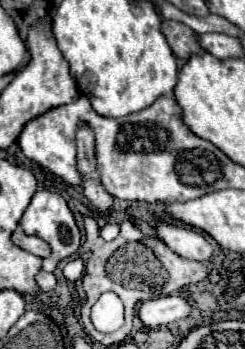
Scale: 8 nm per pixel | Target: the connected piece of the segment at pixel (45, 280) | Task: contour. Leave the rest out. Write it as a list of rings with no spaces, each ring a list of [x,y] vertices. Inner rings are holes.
[[[42,273],[42,275],[36,275],[36,283],[38,283],[38,287],[42,291],[46,291],[48,295],[52,295],[54,293],[54,287],[56,287],[56,277]]]

